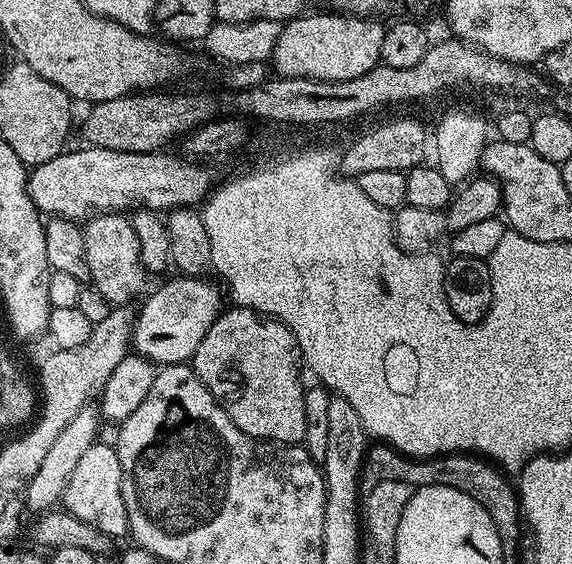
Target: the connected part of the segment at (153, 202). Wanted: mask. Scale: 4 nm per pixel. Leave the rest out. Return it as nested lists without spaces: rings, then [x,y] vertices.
[[[85,145],[84,150],[65,149],[63,154],[46,160],[46,164],[35,167],[28,175],[28,194],[41,215],[54,218],[87,220],[99,212],[128,212],[133,206],[153,212],[171,212],[179,207],[195,207],[203,203],[214,188],[212,174],[207,165],[187,157],[174,158],[168,152],[139,154],[138,152],[114,152],[110,148]]]

